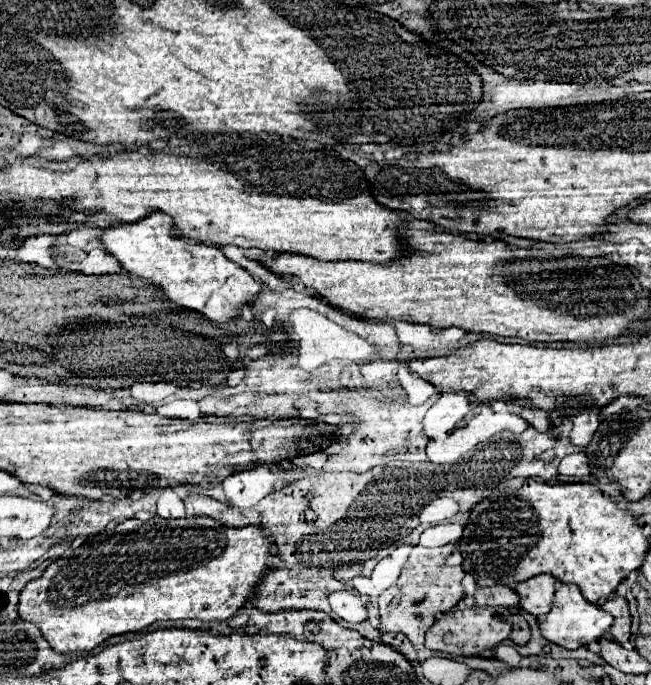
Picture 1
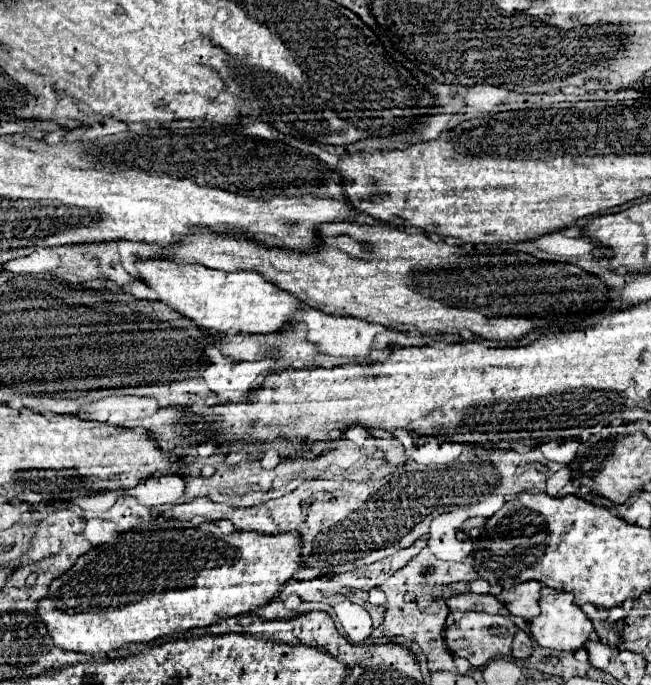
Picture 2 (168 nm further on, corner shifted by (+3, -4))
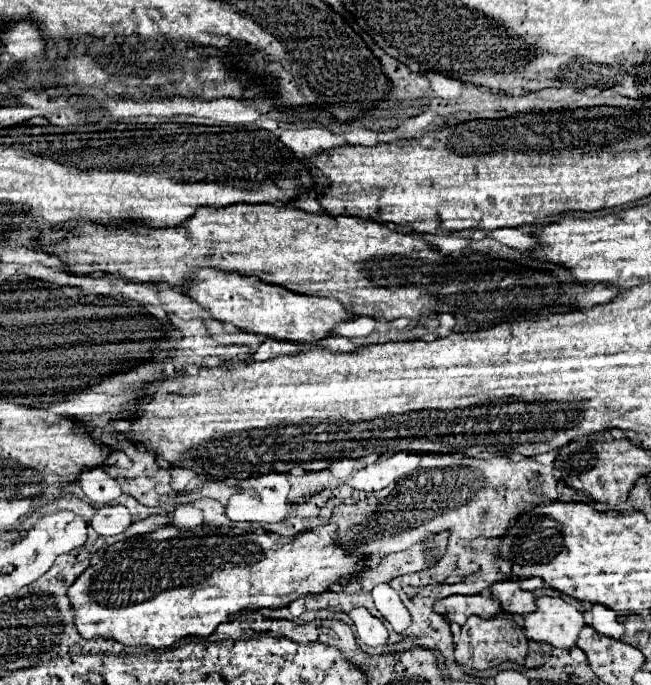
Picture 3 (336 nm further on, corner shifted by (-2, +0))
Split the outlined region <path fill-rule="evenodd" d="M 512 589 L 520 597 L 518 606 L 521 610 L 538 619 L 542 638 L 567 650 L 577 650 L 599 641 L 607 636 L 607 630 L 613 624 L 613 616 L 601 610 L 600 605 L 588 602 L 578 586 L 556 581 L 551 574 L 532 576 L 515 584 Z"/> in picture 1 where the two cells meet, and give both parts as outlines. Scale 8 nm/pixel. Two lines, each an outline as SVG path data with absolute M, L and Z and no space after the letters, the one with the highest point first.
M539 574L515 584L512 589L520 597L521 610L541 619L548 614L555 597L556 578L551 574Z
M556 581L555 597L548 614L538 619L542 638L567 650L577 650L587 647L590 642L599 641L601 637L607 636L611 624L613 616L601 610L600 605L588 602L578 586L559 581Z

